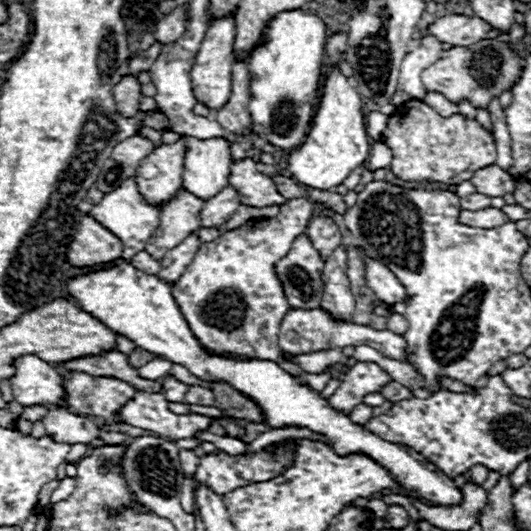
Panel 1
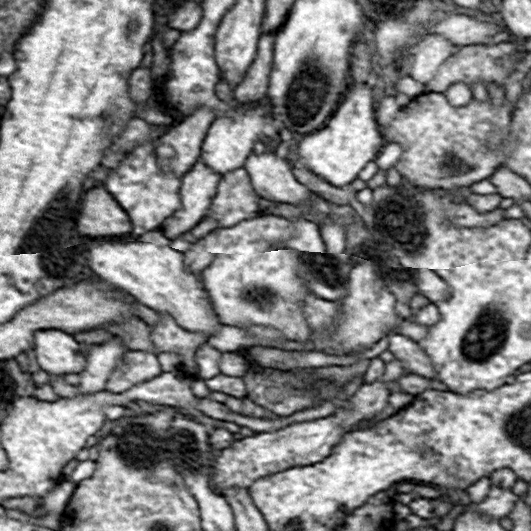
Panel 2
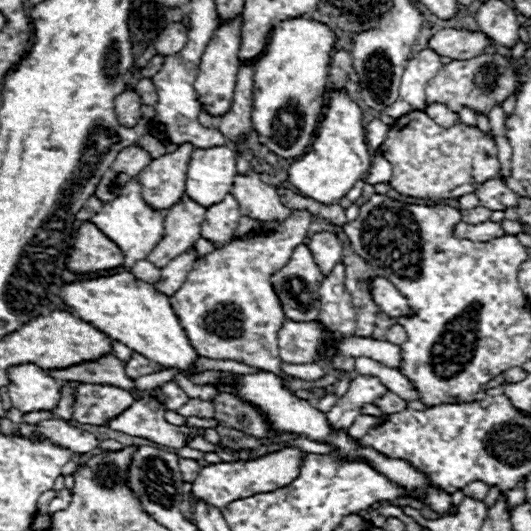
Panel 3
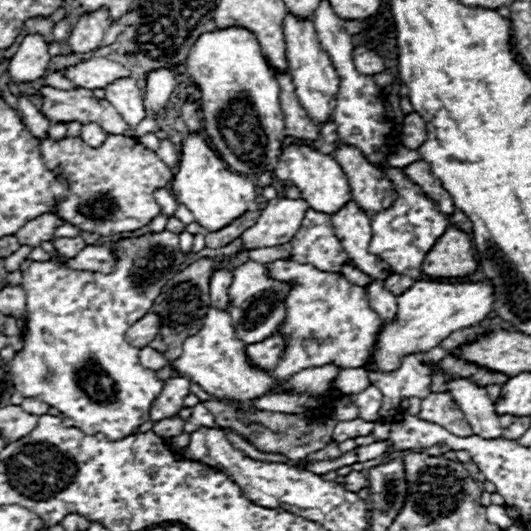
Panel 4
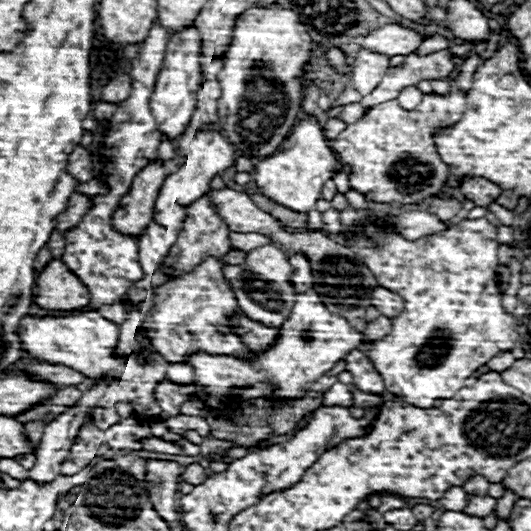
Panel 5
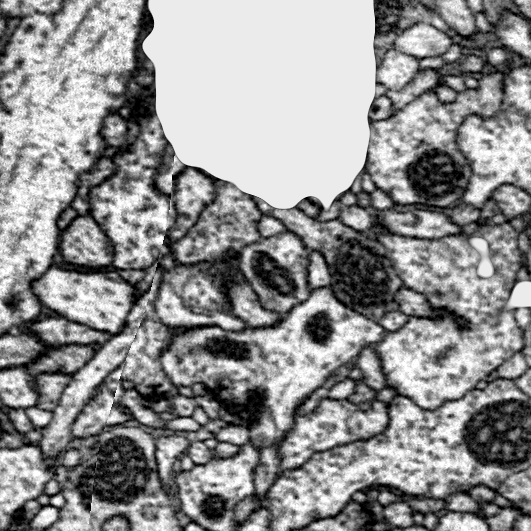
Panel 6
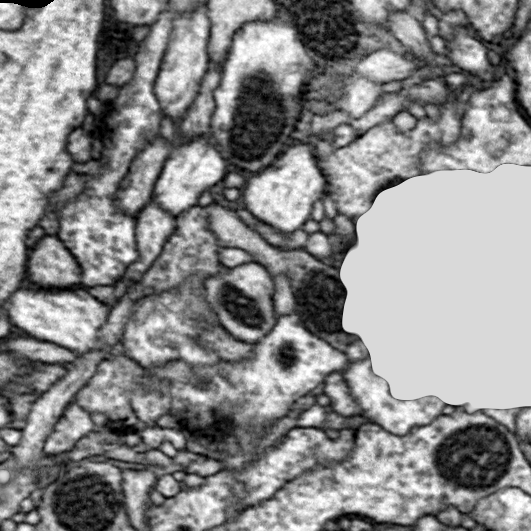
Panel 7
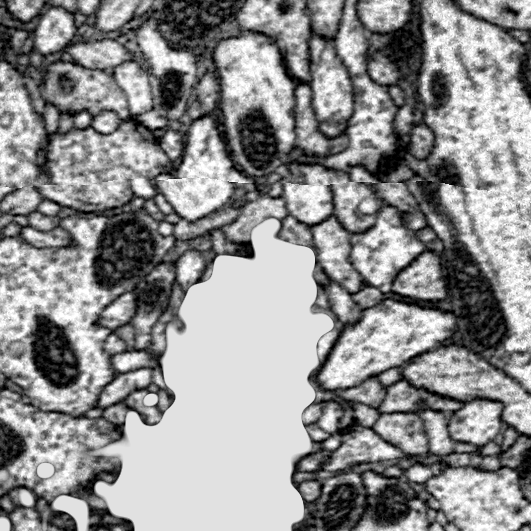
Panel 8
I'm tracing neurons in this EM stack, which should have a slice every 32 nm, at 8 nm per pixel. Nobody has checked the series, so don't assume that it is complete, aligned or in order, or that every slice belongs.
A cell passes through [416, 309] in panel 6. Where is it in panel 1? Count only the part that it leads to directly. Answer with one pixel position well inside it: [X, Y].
[385, 286]

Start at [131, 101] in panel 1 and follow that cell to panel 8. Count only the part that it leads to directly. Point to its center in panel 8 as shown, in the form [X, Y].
[420, 139]

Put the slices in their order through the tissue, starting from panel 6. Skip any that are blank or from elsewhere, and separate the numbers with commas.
6, 7, 5, 4, 2, 8, 3, 1

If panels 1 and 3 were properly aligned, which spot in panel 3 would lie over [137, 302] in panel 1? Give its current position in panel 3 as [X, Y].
[138, 312]

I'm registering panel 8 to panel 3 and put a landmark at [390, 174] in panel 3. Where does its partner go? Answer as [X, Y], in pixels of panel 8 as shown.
[130, 185]

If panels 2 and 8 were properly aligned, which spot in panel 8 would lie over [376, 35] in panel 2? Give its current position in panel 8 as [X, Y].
[193, 70]

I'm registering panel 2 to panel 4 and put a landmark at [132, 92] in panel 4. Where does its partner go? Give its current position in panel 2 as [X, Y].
[420, 49]

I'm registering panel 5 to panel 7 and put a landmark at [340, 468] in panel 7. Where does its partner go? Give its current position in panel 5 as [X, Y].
[366, 445]

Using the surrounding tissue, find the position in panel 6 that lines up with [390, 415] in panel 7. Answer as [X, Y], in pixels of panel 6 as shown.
[423, 389]

